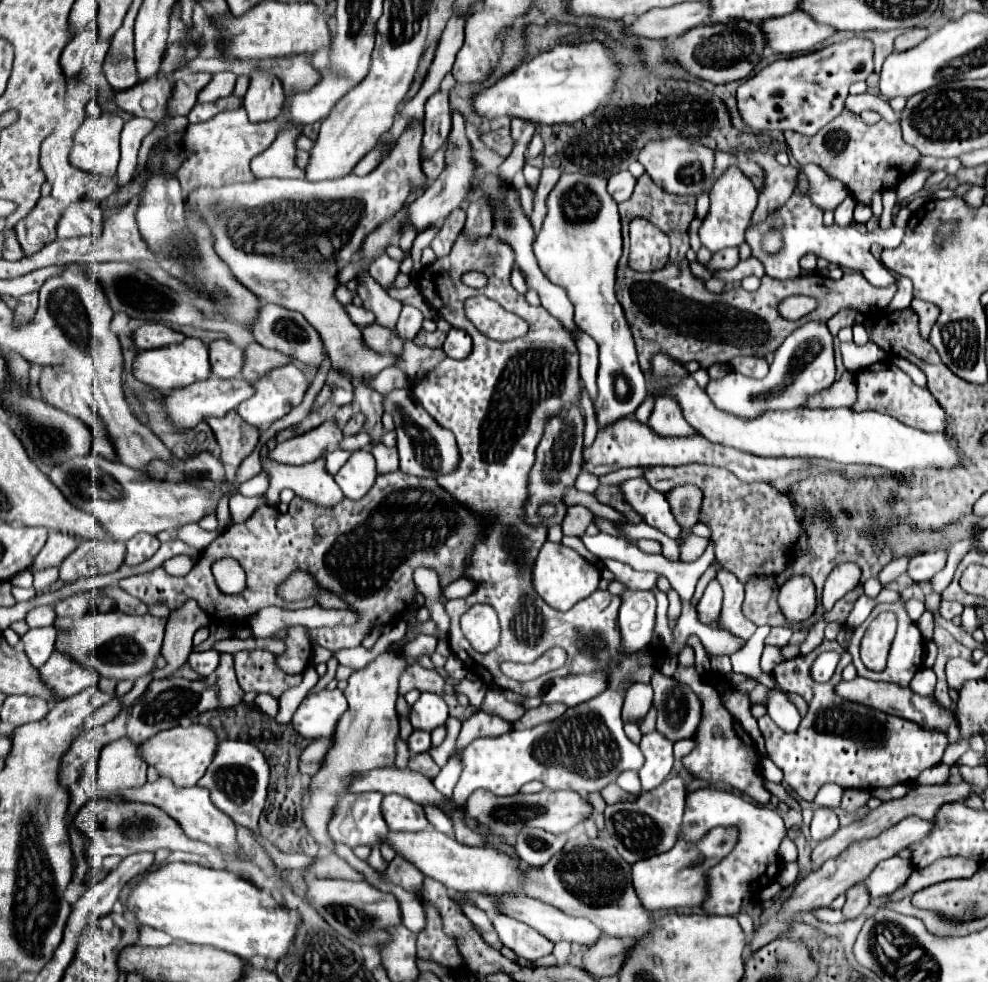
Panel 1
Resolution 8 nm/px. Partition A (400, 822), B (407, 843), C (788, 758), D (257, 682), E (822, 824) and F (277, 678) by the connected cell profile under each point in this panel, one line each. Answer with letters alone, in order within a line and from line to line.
A
B
C
D F
E

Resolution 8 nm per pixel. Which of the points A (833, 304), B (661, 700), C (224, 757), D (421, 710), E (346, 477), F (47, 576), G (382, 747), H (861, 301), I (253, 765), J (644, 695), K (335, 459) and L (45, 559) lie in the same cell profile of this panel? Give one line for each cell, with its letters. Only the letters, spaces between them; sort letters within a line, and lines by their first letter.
A H
B
C I
D
E
F
G
J
K
L

